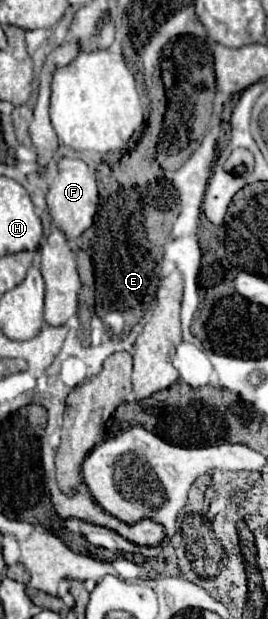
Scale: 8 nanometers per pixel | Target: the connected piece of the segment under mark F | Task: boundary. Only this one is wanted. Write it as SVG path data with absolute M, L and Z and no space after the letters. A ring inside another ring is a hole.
M63 157L57 165L57 173L49 183L47 193L47 207L51 211L53 225L65 233L67 239L79 237L93 225L93 217L97 213L97 181L95 175L81 159L67 159Z

